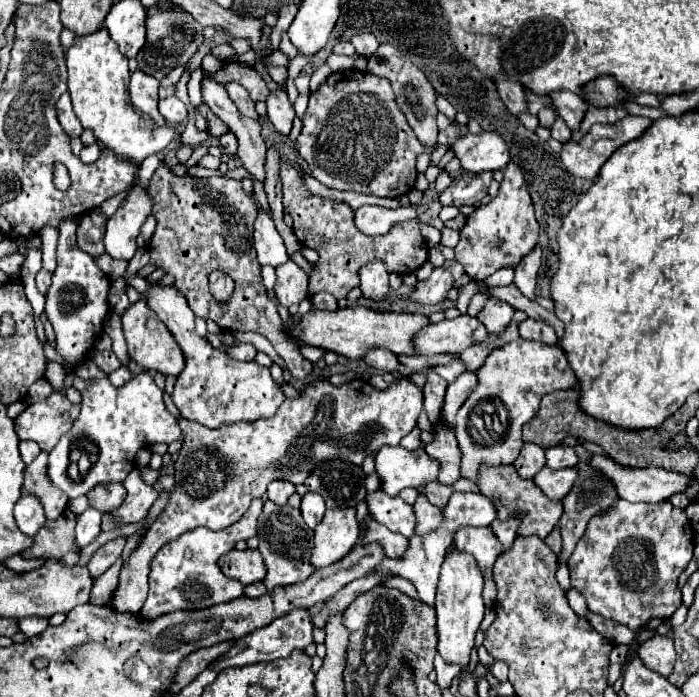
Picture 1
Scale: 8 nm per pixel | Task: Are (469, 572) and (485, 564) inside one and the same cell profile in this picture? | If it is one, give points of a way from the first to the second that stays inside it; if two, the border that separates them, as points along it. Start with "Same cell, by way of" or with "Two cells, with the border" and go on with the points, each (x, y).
Two cells, with the border (456, 548), (462, 552), (469, 552), (474, 556), (480, 570), (483, 572), (483, 601), (485, 607)

